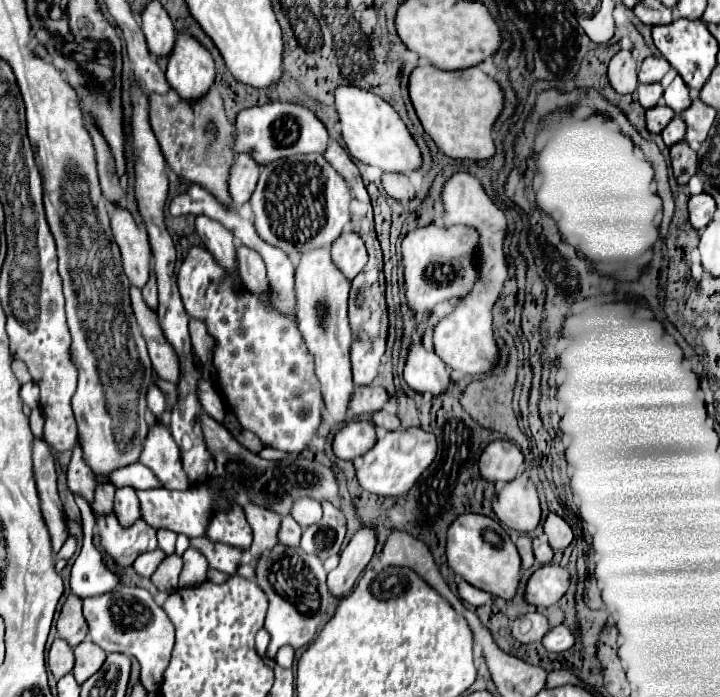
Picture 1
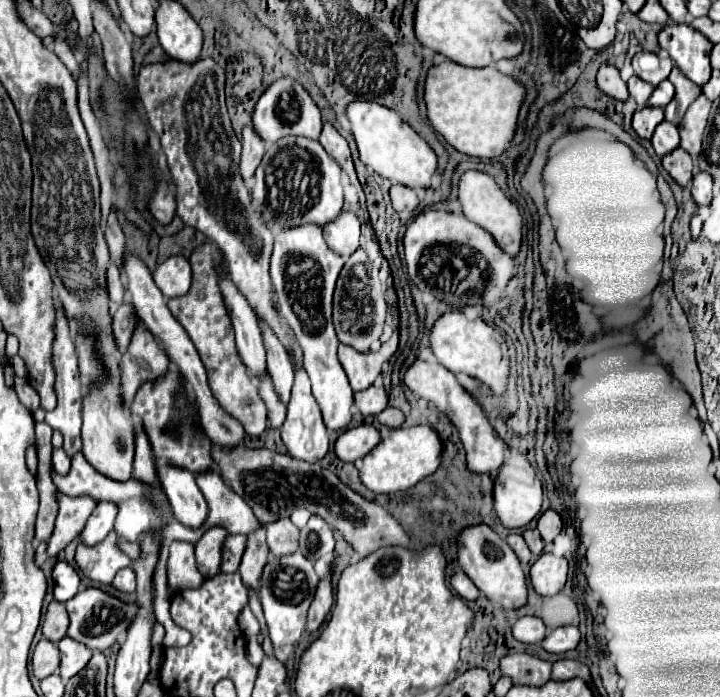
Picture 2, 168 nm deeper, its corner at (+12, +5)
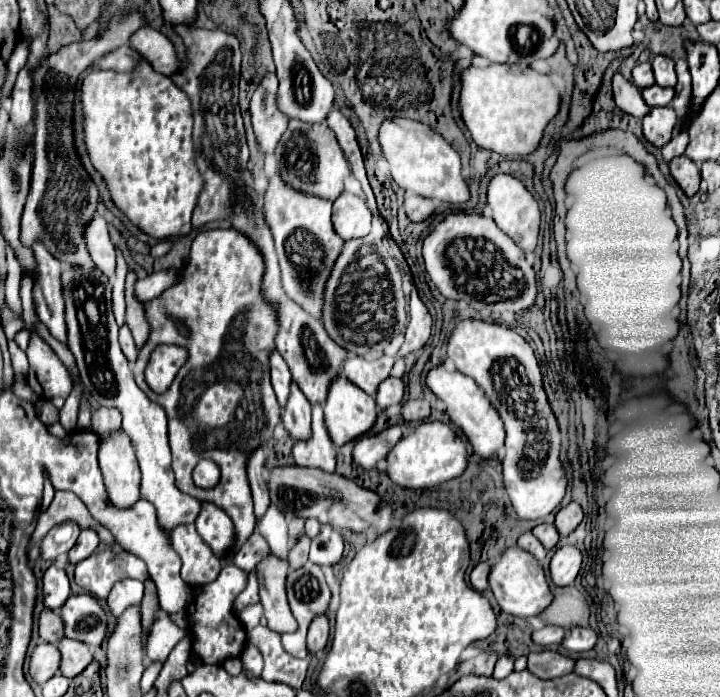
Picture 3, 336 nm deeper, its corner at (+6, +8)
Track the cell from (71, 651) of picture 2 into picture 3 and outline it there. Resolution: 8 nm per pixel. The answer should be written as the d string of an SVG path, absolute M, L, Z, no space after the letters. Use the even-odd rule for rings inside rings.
M62 638L58 642L58 650L62 654L62 662L60 662L60 672L66 678L74 678L78 676L90 662L92 662L92 652L88 648L88 644L82 644L78 640L70 640L70 638Z

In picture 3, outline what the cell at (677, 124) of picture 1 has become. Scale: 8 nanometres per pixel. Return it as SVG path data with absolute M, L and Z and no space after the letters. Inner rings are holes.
M678 130L674 136L672 136L672 140L662 148L662 158L666 160L666 162L670 162L672 158L676 158L676 156L682 156L684 154L684 150L686 150L686 146L688 146L688 132L684 130Z

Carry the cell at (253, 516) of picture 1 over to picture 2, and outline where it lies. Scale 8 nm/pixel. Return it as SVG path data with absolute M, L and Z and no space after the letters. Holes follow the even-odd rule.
M260 525L258 531L252 531L248 535L248 547L244 549L242 563L240 563L240 575L244 585L258 591L258 579L262 573L264 563L268 561L268 545L266 545L266 527Z

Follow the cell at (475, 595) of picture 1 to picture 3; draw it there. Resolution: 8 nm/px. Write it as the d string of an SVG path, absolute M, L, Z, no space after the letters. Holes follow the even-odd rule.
M480 562L480 564L472 570L472 574L470 574L470 584L472 584L478 592L482 592L482 590L488 588L490 568L492 568L492 562Z

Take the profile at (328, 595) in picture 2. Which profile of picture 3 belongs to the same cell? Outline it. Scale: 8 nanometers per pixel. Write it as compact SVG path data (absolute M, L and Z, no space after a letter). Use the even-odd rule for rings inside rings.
M326 616L314 618L314 622L310 624L310 630L308 630L308 652L316 654L318 650L324 650L328 644L328 636L330 636L328 618Z

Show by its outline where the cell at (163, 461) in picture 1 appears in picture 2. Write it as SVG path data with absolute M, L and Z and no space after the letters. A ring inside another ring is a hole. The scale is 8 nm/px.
M172 463L156 465L156 475L176 519L188 527L200 527L200 523L206 519L208 505L194 481L194 475Z

